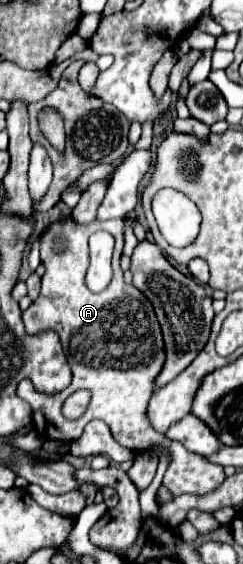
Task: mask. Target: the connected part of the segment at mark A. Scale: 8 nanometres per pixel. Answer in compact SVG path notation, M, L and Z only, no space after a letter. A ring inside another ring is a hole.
M67 216L67 220L71 220L71 224L65 224L65 228L63 218L53 222L49 232L41 238L41 260L45 264L45 274L41 278L41 292L37 300L23 312L23 322L29 334L51 328L61 336L67 362L73 370L73 382L69 384L69 390L47 396L35 392L29 380L21 380L17 384L17 396L29 402L33 410L33 424L35 418L45 420L45 440L69 444L81 436L87 422L91 422L93 418L101 418L111 428L113 438L133 452L147 450L157 444L163 444L171 450L173 460L165 472L163 484L175 496L205 496L217 490L225 480L223 468L219 468L217 464L207 464L203 456L191 454L181 444L167 440L163 434L155 432L147 420L147 402L157 390L155 374L159 374L159 368L163 368L165 350L161 328L151 302L137 288L125 286L123 282L123 272L119 268L119 256L123 250L123 220L91 224L79 224L71 216ZM97 230L107 230L115 238L115 250L111 260L113 278L105 290L91 292L85 284L85 272L89 268L87 240ZM57 238L65 240L65 248L59 252L55 250ZM75 390L89 390L91 402L81 418L67 420L61 412L61 406Z

